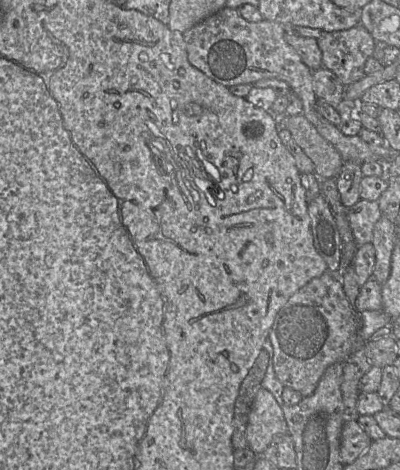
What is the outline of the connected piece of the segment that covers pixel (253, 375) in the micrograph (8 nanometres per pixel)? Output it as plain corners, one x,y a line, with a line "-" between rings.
263,349
241,383
234,406
232,446
234,450
248,447
246,428
250,409
256,393
262,388
262,380
270,364
270,356

